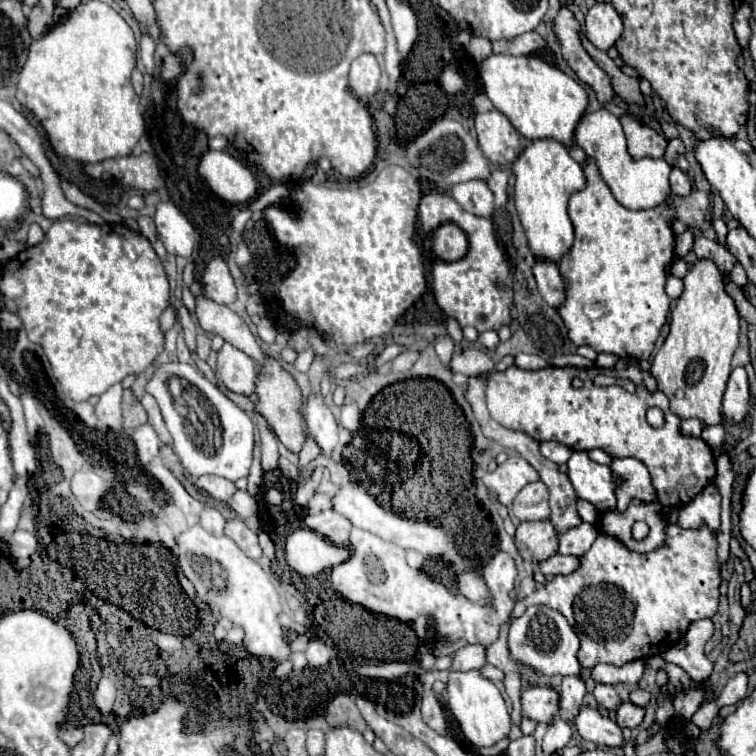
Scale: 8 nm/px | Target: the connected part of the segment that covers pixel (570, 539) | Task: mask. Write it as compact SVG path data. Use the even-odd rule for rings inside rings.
M582 522L580 526L576 526L570 532L564 532L560 536L558 554L564 554L564 556L566 554L578 554L578 556L582 556L592 546L592 542L596 540L596 536L598 536L596 526Z

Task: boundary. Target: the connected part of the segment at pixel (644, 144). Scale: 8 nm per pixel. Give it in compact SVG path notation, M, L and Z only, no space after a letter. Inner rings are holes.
M622 116L620 122L622 122L624 132L626 132L628 152L634 158L644 158L644 156L660 158L660 156L664 156L666 140L658 132L654 132L652 128L644 126L644 124L628 118L628 116Z

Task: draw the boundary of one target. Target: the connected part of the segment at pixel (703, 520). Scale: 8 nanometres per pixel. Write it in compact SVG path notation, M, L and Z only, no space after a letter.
M712 482L690 504L680 508L676 524L686 530L696 530L706 526L712 530L712 534L718 534L720 510L722 510L722 494L718 486Z

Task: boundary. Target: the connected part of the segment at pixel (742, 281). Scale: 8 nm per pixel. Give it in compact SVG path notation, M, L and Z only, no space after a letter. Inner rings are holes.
M736 262L734 264L734 268L732 268L732 274L730 274L730 280L738 286L738 288L742 288L742 290L746 290L746 286L748 286L748 280L746 280L746 272L744 272L744 268Z

